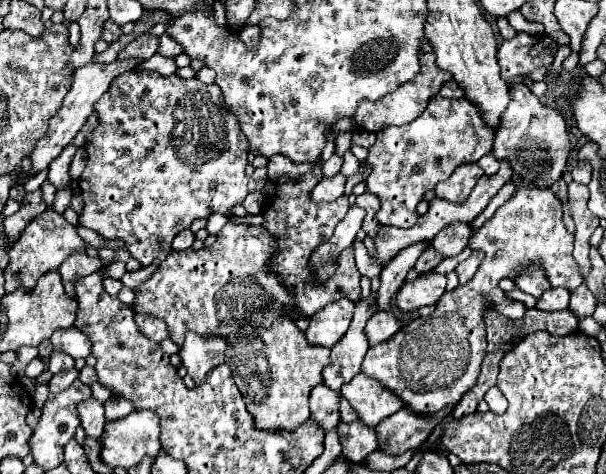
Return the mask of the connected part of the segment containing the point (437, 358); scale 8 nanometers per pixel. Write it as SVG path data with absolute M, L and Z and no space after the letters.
M533 185L517 189L515 195L501 205L481 229L473 231L469 239L471 249L485 251L485 261L475 277L445 293L431 315L413 319L389 341L369 347L361 373L377 379L383 387L401 397L411 413L433 417L441 409L457 405L457 401L461 401L461 397L477 383L481 361L485 357L487 339L481 317L485 301L491 301L497 311L509 319L520 319L525 314L523 303L508 299L499 289L497 283L503 277L517 279L521 271L535 263L545 269L551 287L573 291L583 283L577 261L573 259L573 235L567 233L561 215L563 205L551 189Z

